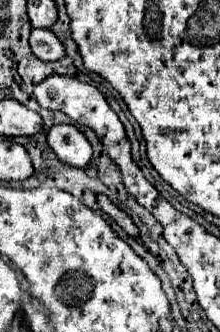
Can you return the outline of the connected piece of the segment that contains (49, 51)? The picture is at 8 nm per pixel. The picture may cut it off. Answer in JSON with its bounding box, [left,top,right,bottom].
[29,29,65,61]

